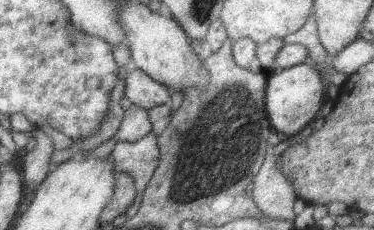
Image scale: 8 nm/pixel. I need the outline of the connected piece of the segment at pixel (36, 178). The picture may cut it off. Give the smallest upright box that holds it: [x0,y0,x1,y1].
[22,128,54,190]

